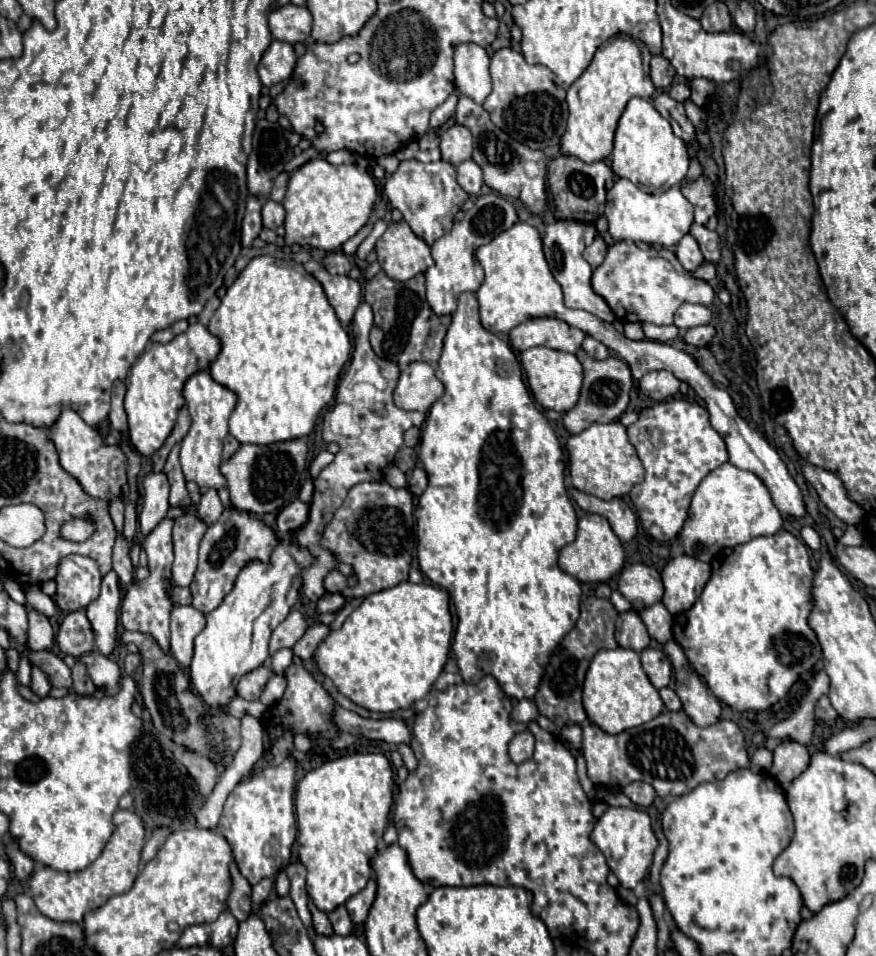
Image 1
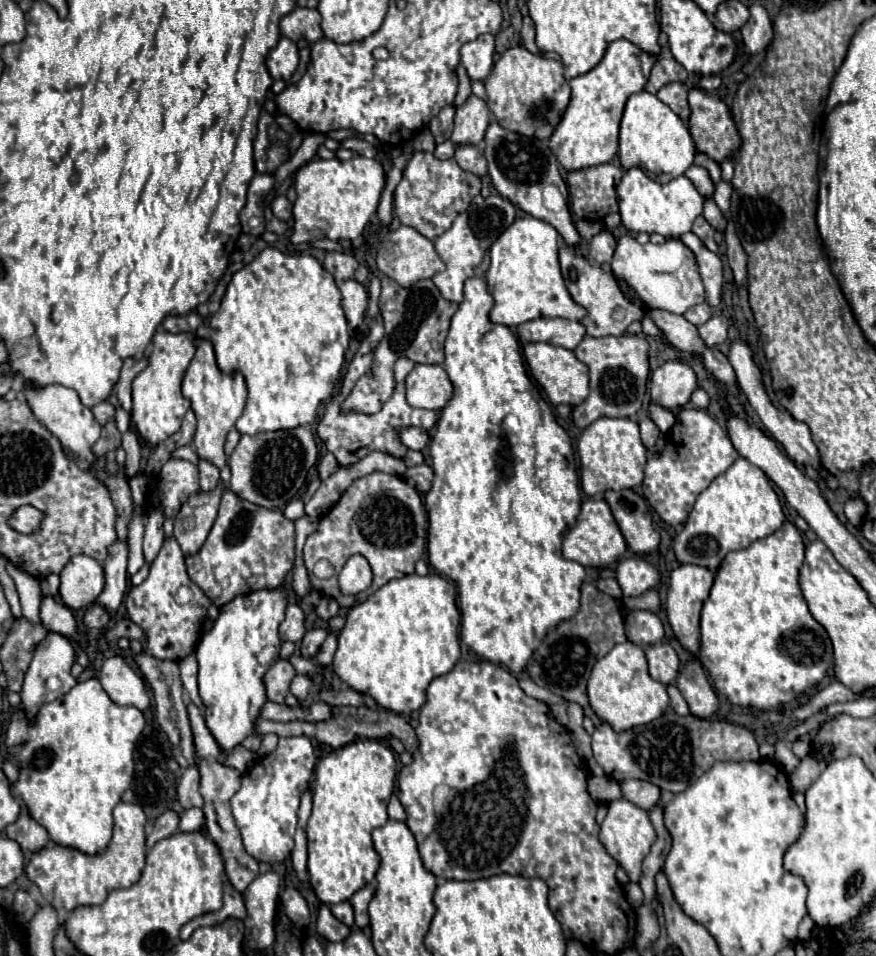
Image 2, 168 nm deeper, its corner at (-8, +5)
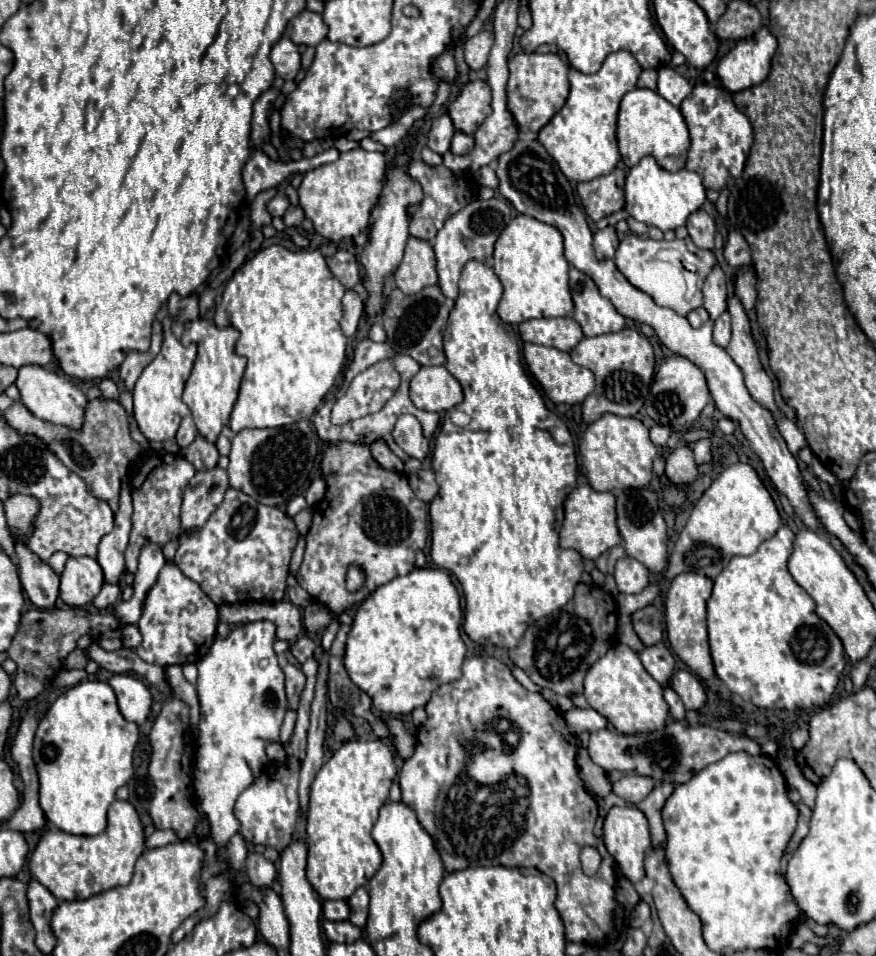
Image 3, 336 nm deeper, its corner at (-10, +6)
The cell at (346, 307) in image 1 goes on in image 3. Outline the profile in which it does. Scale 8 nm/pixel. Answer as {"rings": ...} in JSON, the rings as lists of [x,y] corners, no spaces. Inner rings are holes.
{"rings":[[[347,290],[343,296],[343,318],[341,328],[347,336],[353,336],[357,332],[359,320],[363,314],[363,300],[355,290]]]}

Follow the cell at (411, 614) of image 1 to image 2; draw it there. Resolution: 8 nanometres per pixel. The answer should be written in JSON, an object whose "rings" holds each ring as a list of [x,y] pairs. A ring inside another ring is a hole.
{"rings":[[[413,573],[389,581],[367,601],[351,607],[339,635],[333,671],[343,683],[371,695],[387,711],[409,715],[421,709],[429,683],[449,673],[461,657],[461,615],[455,597],[457,589],[435,573],[425,577]]]}

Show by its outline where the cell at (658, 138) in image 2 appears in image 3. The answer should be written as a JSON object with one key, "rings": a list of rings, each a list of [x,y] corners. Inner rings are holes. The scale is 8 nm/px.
{"rings":[[[635,88],[623,96],[617,122],[617,142],[625,166],[635,166],[641,158],[653,156],[657,164],[669,172],[685,168],[689,152],[689,132],[683,114],[679,112],[679,108],[675,108],[649,88]]]}

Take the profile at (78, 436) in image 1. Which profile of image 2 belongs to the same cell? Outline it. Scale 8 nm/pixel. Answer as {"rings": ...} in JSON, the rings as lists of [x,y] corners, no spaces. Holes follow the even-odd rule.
{"rings":[[[25,383],[21,393],[23,393],[23,399],[27,401],[27,405],[33,409],[33,415],[37,417],[37,421],[41,421],[41,425],[45,425],[61,441],[61,445],[69,449],[69,453],[75,459],[81,457],[85,463],[93,463],[91,447],[99,439],[101,425],[95,421],[91,409],[81,403],[79,395],[73,389],[57,385],[57,383],[47,385],[47,387],[33,387],[33,385]]]}

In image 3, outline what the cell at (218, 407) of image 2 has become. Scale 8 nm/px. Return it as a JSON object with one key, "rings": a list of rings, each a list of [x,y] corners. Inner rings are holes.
{"rings":[[[193,320],[185,324],[185,332],[181,336],[183,344],[197,344],[197,358],[195,358],[195,366],[191,370],[191,376],[185,384],[185,392],[183,392],[183,402],[189,406],[197,430],[199,434],[209,440],[211,444],[215,444],[215,440],[219,438],[223,426],[229,424],[233,406],[237,402],[237,394],[239,394],[239,384],[245,372],[245,362],[241,356],[235,354],[235,340],[237,340],[235,328],[223,328],[219,330],[215,324],[207,322],[207,320]]]}

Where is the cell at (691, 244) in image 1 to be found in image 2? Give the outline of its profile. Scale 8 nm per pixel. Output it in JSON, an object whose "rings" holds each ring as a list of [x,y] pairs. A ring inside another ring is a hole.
{"rings":[[[683,233],[679,237],[697,257],[697,263],[699,263],[699,273],[701,273],[701,279],[703,279],[703,285],[705,285],[705,301],[715,307],[719,305],[721,301],[721,287],[723,287],[723,267],[721,267],[721,259],[711,253],[701,241],[697,235],[693,233]]]}

